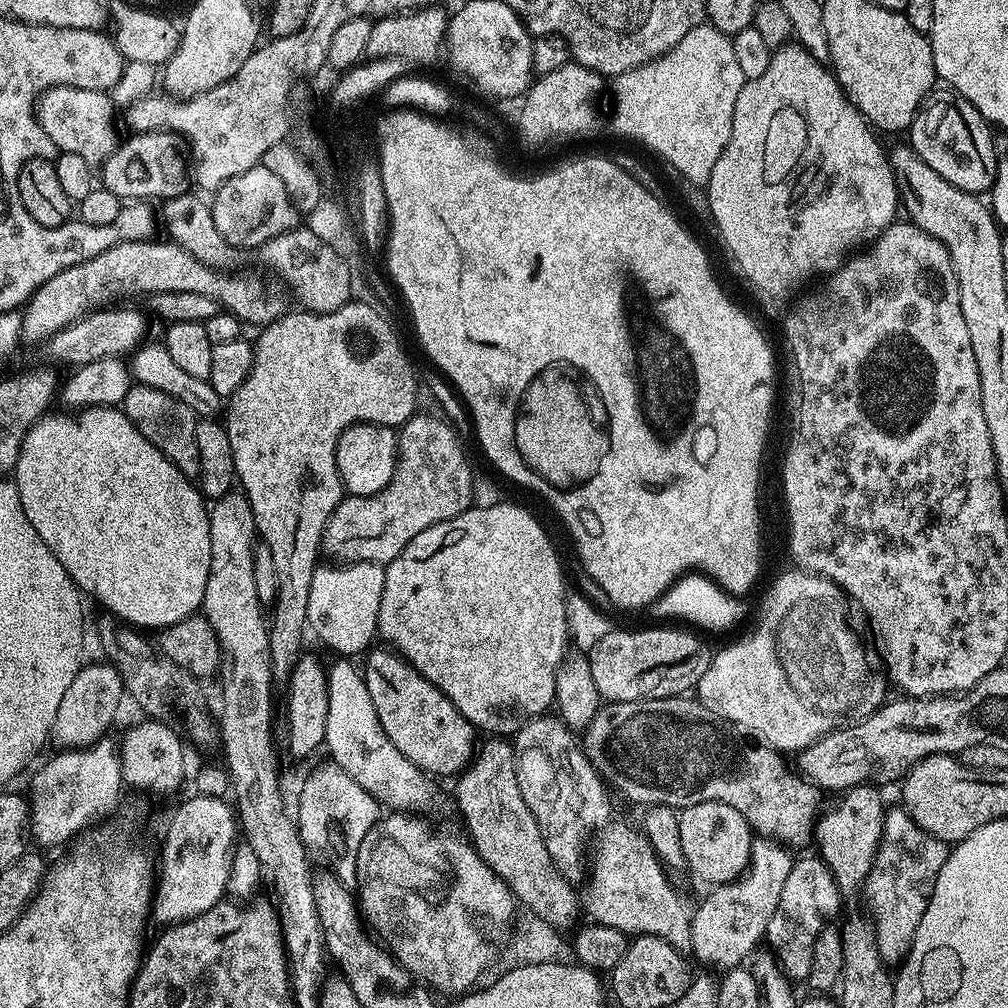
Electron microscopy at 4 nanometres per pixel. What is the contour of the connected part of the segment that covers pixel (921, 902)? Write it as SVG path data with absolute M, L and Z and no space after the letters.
M889 807L885 811L880 845L862 889L862 895L868 899L870 919L876 926L880 957L886 962L903 961L912 949L918 922L922 922L922 914L926 914L938 874L950 851L949 845L931 836L925 825L917 824L903 807L900 808Z

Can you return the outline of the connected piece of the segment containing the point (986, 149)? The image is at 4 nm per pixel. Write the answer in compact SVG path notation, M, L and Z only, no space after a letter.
M951 99L921 107L910 129L910 147L922 162L926 162L926 166L930 166L930 170L934 170L934 174L946 178L946 182L963 188L965 192L980 194L983 188L984 191L991 189L998 163L996 140L992 137L994 128L969 100Z

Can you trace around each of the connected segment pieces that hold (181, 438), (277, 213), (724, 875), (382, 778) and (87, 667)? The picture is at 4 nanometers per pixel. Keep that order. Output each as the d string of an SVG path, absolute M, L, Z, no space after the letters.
M137 383L129 388L124 396L122 410L136 425L136 429L151 444L155 444L172 463L177 464L185 476L192 478L199 473L200 463L196 445L198 415L194 409L190 409L185 402L180 402L178 398L163 393L162 390Z
M263 166L234 174L234 178L215 189L214 196L216 201L213 199L210 204L214 226L218 226L221 237L227 243L229 240L232 244L245 244L256 250L271 236L276 236L287 228L297 227L298 209L286 194L286 186L282 186L282 181Z
M707 800L697 804L688 804L685 808L679 809L678 815L678 838L682 838L682 854L689 869L692 867L704 880L712 880L713 885L724 884L743 873L748 866L754 839L752 827L743 814L734 810L734 806L729 804L723 804L717 800Z
M336 658L333 659L333 664L327 665L326 671L328 673L328 705L326 706L326 734L324 735L324 744L330 755L331 763L336 764L344 773L352 779L353 784L362 786L367 790L370 795L376 797L377 801L381 805L387 806L387 804L396 804L392 806L399 806L404 810L424 810L428 803L432 800L432 784L428 779L430 779L429 773L418 767L414 762L410 762L410 758L406 758L406 754L402 754L402 750L398 750L398 746L394 746L394 742L390 742L390 738L386 734L386 730L382 726L382 722L378 718L378 710L374 710L374 702L370 698L370 692L366 690L366 684L364 682L364 677L362 675L361 669L356 668L351 659L348 658Z
M85 663L80 672L70 682L66 695L58 706L58 714L54 714L54 726L50 733L53 741L60 743L64 750L73 748L88 748L97 740L103 739L116 711L120 708L120 698L125 695L123 680L116 668L111 663L102 664Z

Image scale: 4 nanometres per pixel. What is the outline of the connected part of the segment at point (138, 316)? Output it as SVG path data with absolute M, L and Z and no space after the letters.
M104 306L93 310L87 316L80 317L69 324L61 332L55 332L46 341L48 352L54 359L71 366L89 364L106 356L131 353L144 339L144 331L148 324L144 316L136 308L116 308L120 306Z

